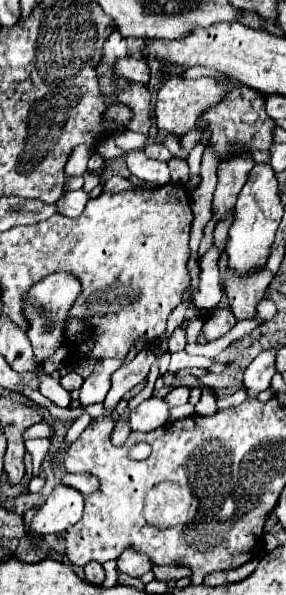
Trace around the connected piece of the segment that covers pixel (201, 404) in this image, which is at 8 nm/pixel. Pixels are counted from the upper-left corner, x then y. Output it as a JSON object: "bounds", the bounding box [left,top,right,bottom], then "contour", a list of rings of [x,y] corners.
{"bounds":[194,388,218,416],"contour":[[[203,388],[200,396],[200,400],[196,406],[194,406],[196,414],[198,416],[212,416],[218,412],[216,408],[216,396],[210,388]]]}

